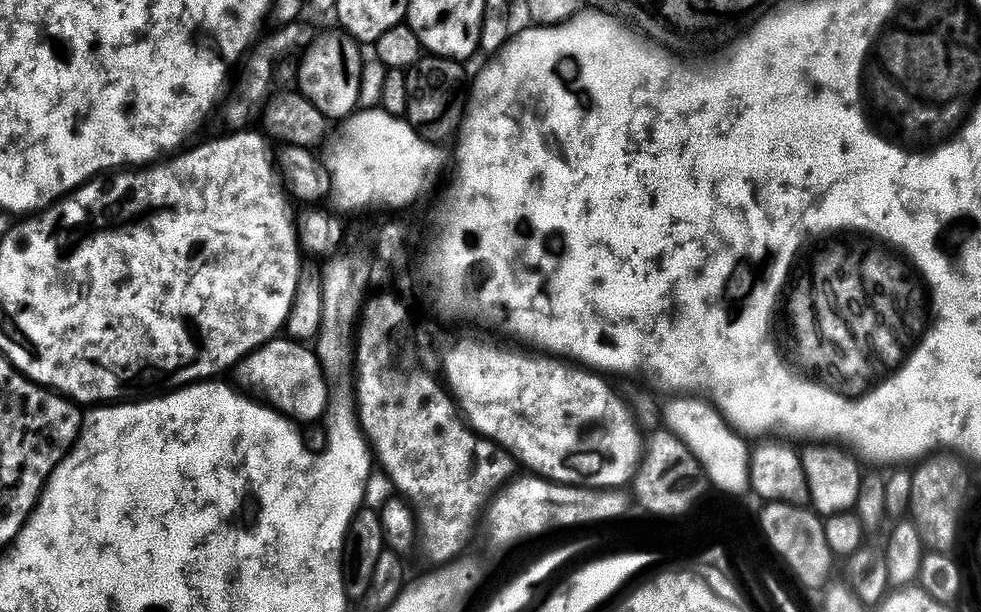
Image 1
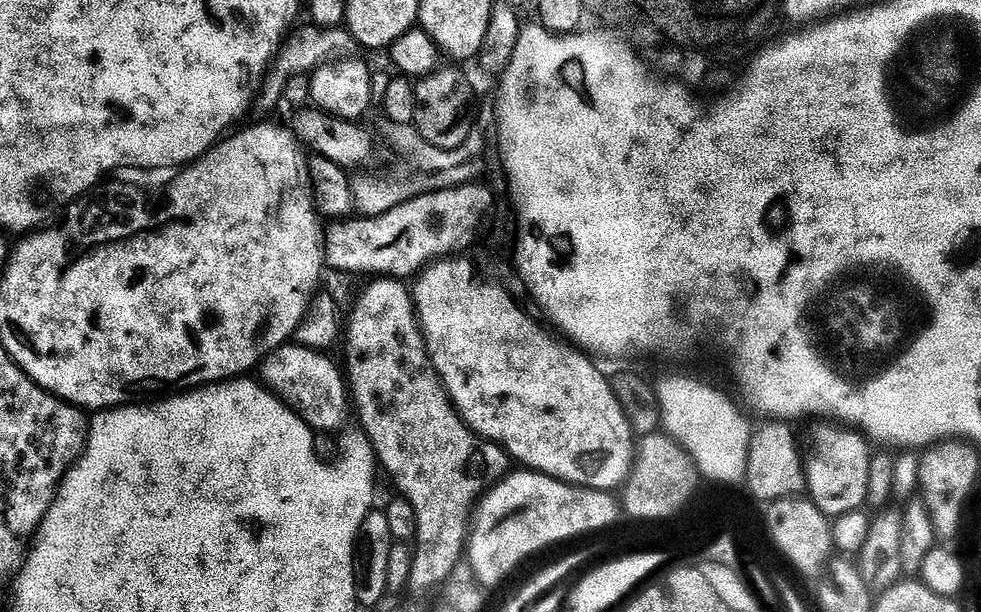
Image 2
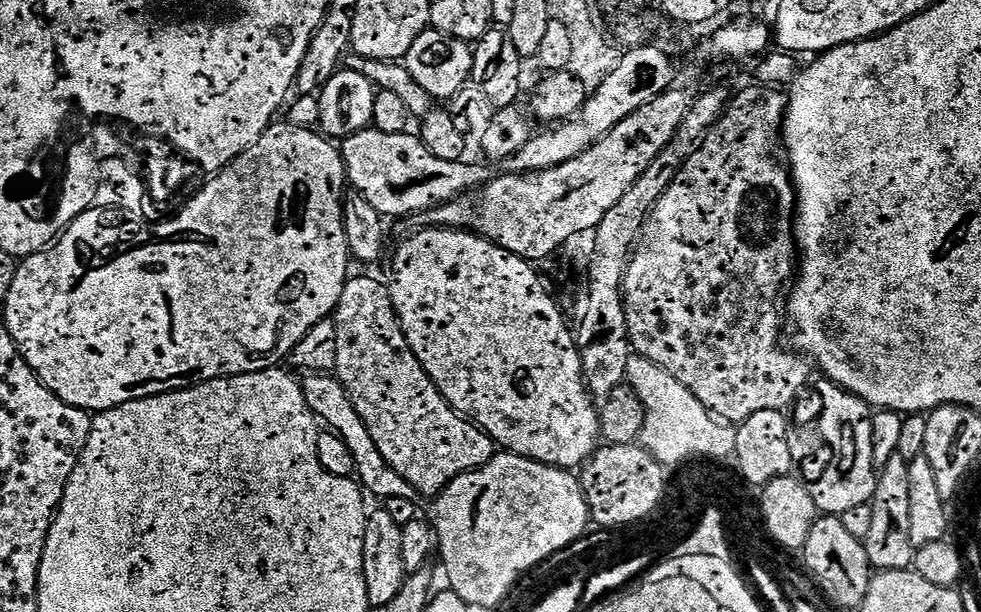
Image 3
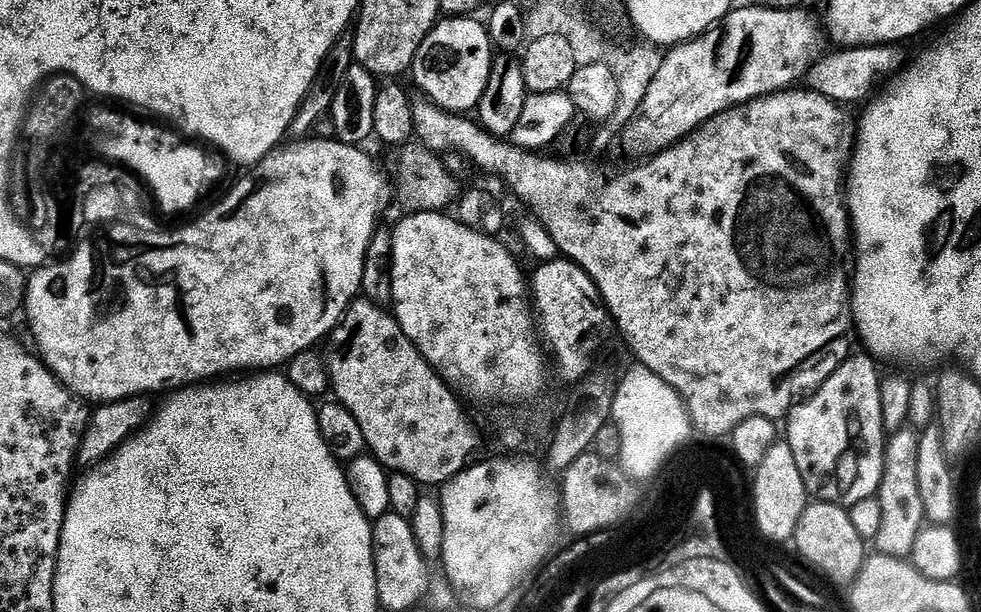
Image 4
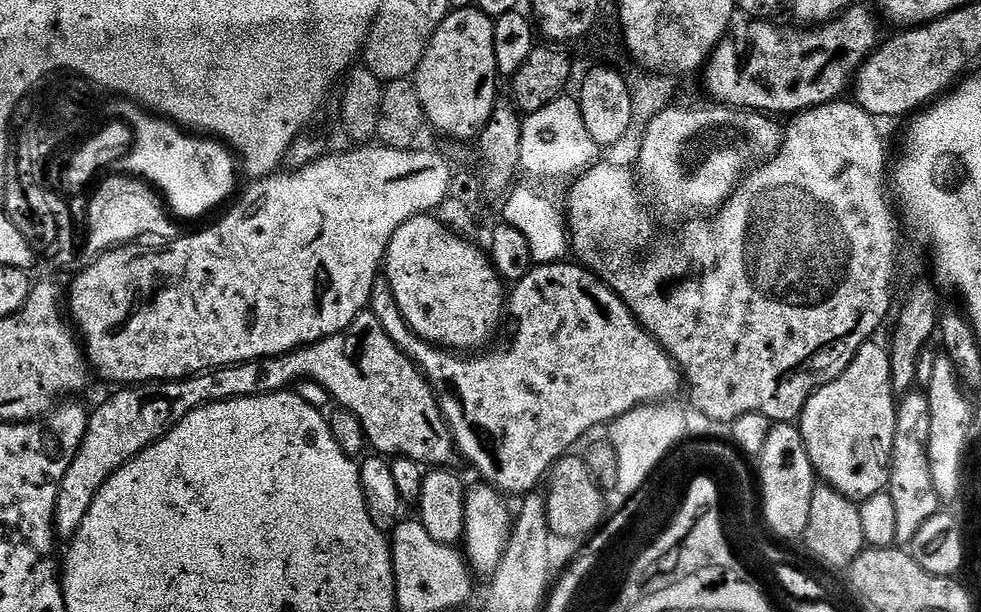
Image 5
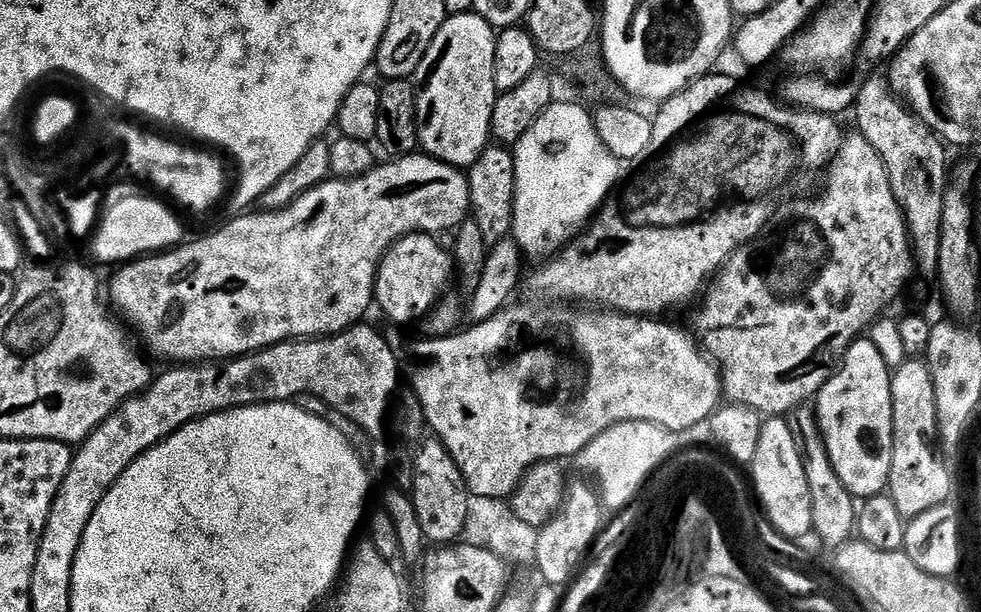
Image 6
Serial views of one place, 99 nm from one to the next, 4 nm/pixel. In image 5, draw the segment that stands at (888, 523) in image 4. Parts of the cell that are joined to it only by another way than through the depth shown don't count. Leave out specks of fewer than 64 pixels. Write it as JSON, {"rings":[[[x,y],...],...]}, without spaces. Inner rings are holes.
{"rings":[[[911,390],[899,397],[896,406],[896,429],[892,447],[892,467],[888,474],[886,496],[892,499],[892,528],[896,531],[895,543],[911,545],[913,538],[930,518],[941,511],[942,503],[931,478],[927,458],[927,438],[930,436],[930,402],[920,390]]]}

